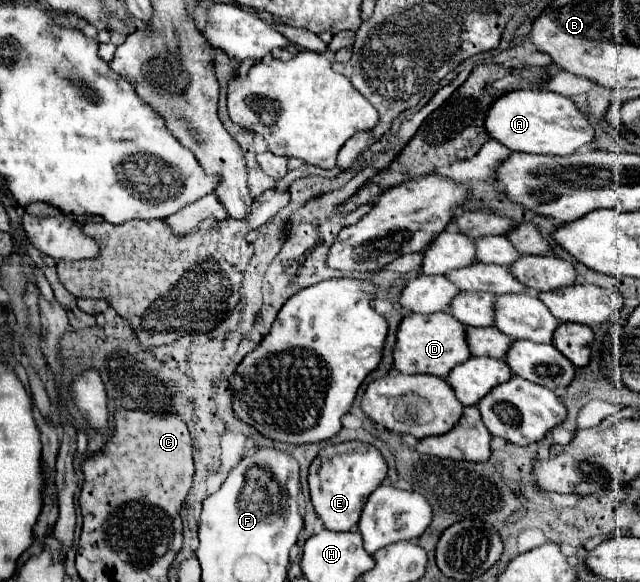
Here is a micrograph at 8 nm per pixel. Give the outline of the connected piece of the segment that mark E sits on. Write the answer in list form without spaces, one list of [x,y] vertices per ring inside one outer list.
[[[358,440],[326,446],[320,450],[318,456],[322,460],[322,466],[318,470],[320,488],[310,488],[312,506],[318,518],[324,522],[324,528],[336,532],[348,532],[358,524],[362,506],[372,494],[372,490],[378,488],[386,478],[388,466],[382,454],[374,446]]]

